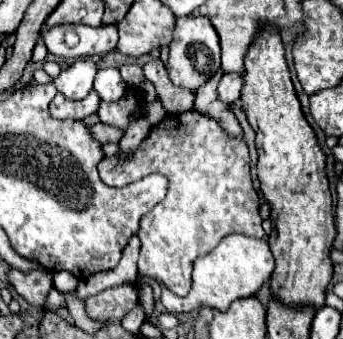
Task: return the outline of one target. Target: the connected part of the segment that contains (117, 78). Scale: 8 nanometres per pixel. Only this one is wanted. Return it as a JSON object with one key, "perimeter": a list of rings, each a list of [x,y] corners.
{"perimeter":[[[102,68],[96,74],[94,90],[104,102],[118,102],[126,90],[126,84],[118,72],[118,68]]]}

